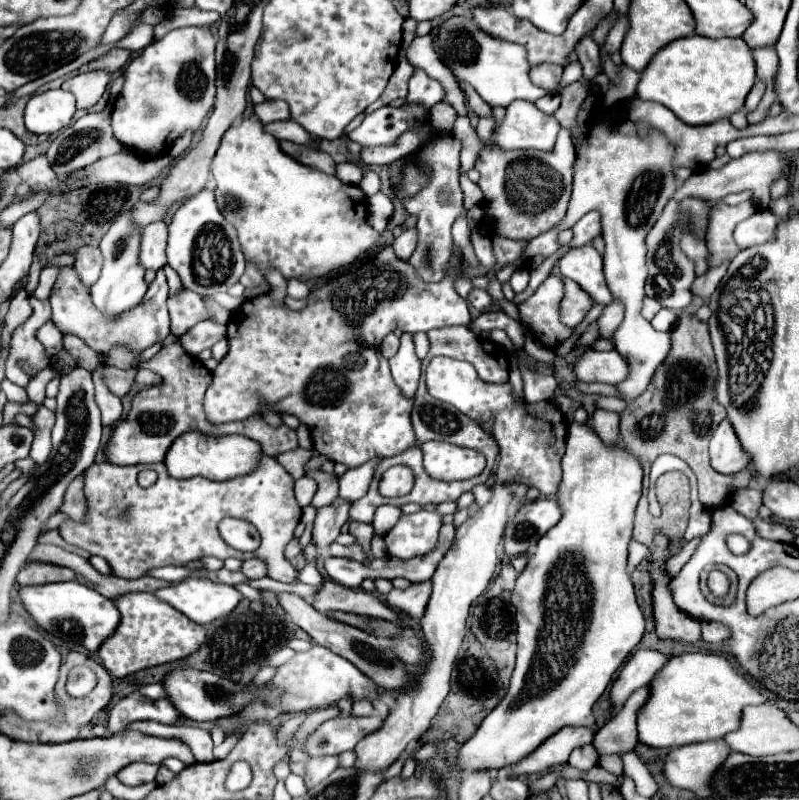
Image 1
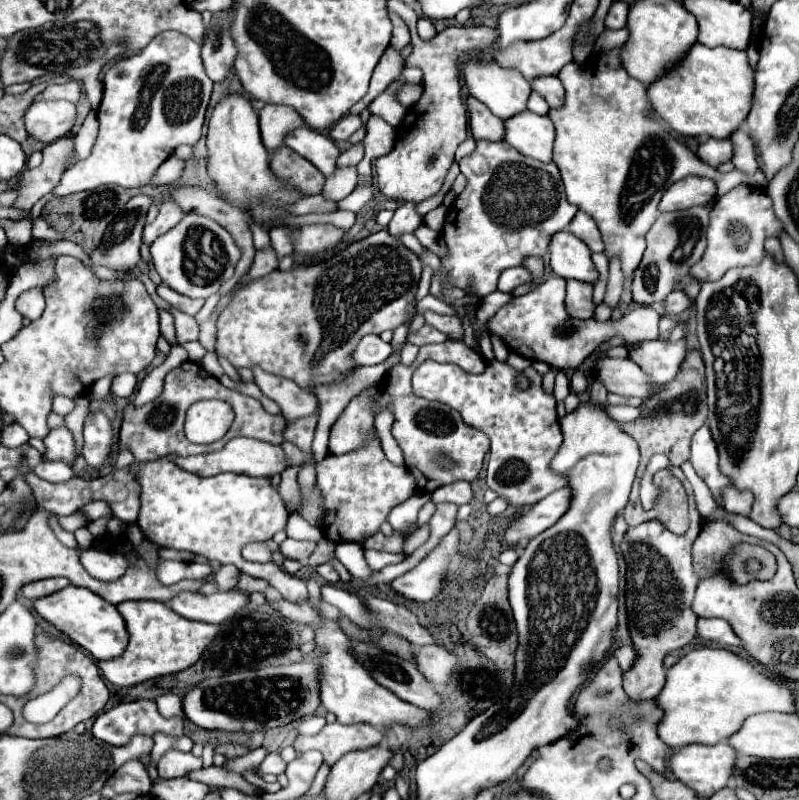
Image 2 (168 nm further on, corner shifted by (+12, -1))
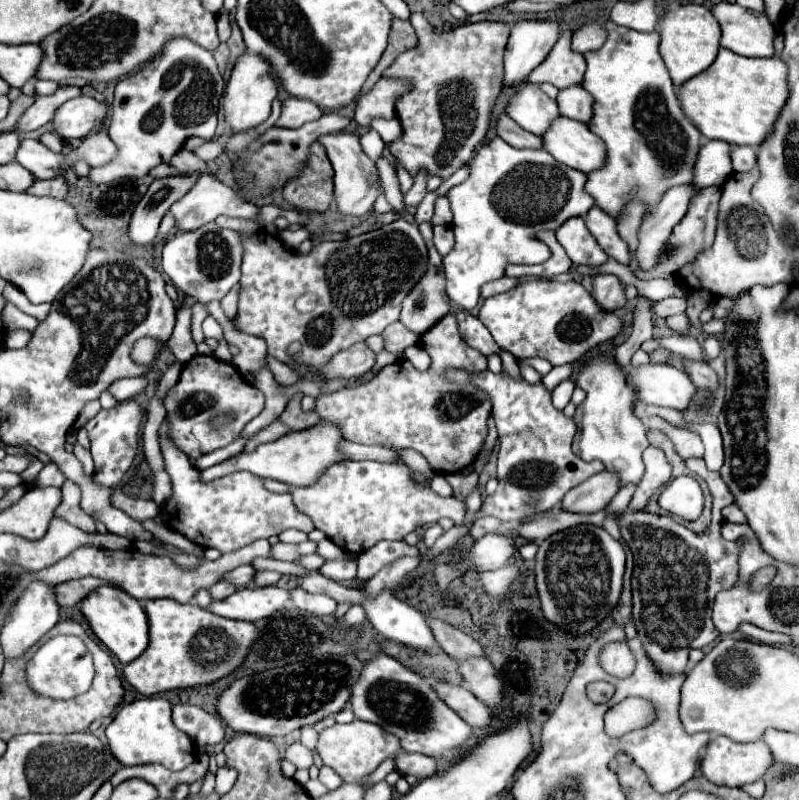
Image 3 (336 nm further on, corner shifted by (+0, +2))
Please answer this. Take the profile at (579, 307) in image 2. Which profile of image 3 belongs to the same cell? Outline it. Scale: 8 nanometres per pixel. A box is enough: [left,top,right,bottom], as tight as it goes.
[592,273,626,311]

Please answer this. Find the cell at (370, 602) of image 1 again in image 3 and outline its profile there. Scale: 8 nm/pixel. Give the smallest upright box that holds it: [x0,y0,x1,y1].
[428,617,484,659]

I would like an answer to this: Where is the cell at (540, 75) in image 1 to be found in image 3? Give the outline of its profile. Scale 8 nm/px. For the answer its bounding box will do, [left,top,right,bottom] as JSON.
[558,87,592,123]

